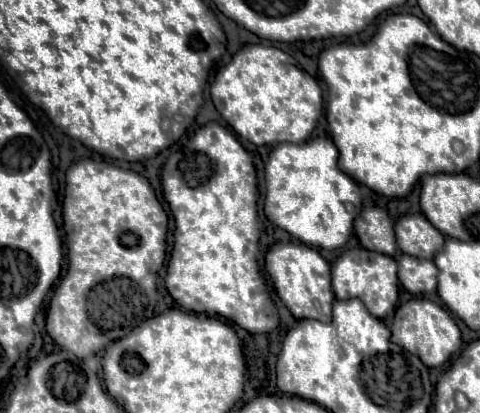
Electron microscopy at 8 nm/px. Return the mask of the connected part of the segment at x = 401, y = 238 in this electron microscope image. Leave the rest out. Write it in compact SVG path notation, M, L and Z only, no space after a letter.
M402 216L394 224L398 248L416 258L434 258L444 246L444 236L422 216Z

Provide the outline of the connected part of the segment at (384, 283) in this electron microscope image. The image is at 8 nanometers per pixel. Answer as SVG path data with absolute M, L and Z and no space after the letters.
M366 248L346 250L334 264L331 265L331 285L338 300L360 298L366 310L384 320L398 302L398 276L396 276L396 260L378 252L370 252Z

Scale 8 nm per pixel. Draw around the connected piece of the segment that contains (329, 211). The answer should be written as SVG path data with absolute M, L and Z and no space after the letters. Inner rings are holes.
M312 138L304 144L278 144L266 162L264 214L278 228L300 242L336 250L352 234L352 222L362 208L358 184L338 168L338 150L330 138Z

